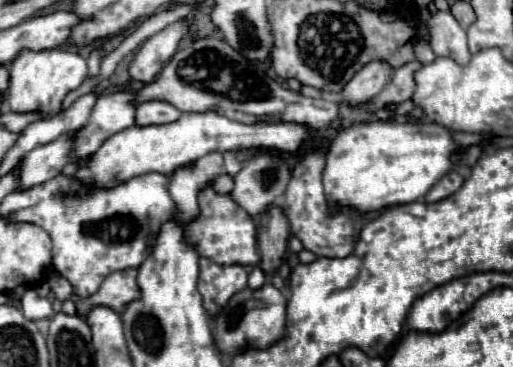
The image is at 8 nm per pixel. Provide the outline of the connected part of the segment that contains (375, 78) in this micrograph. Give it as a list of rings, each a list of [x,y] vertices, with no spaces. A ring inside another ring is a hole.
[[[372,60],[346,84],[342,94],[352,106],[358,106],[360,102],[374,98],[390,82],[390,78],[392,66],[386,60]]]

